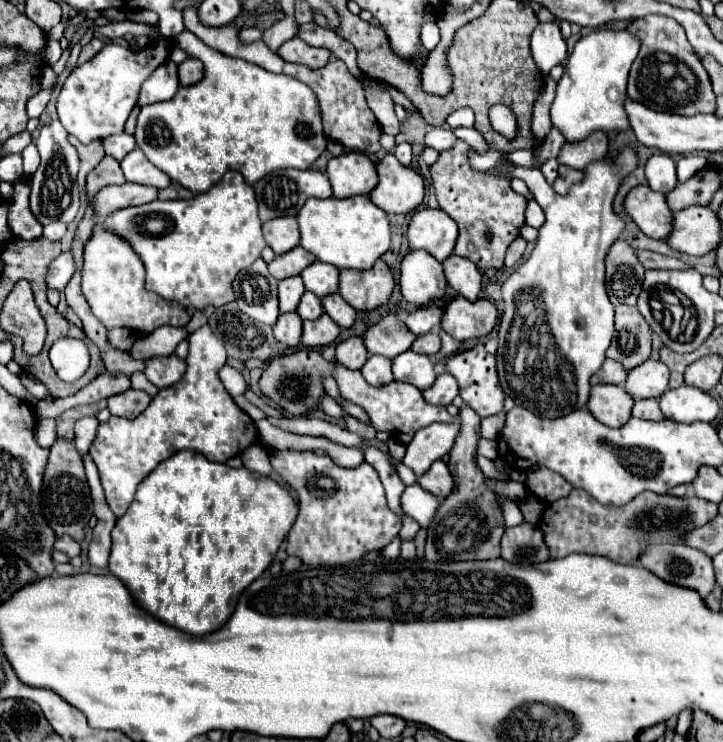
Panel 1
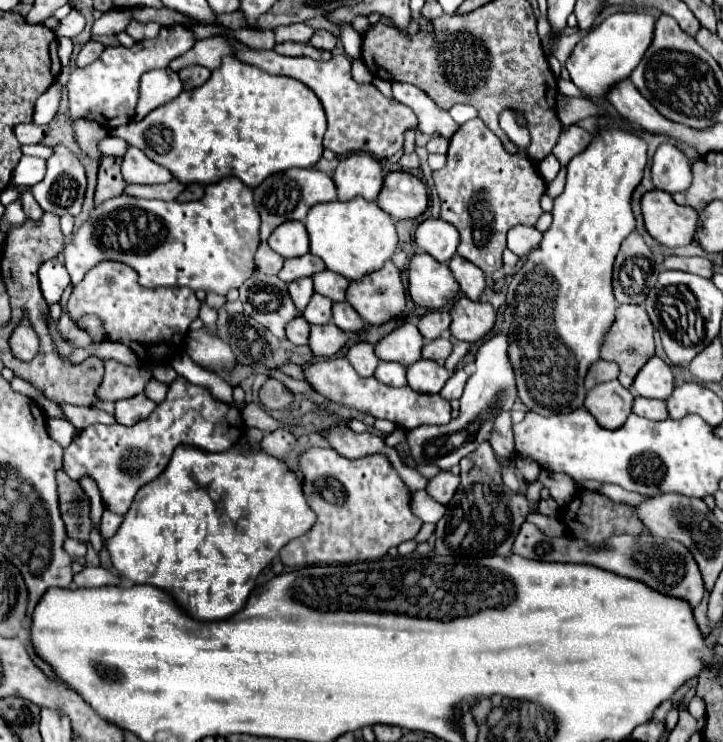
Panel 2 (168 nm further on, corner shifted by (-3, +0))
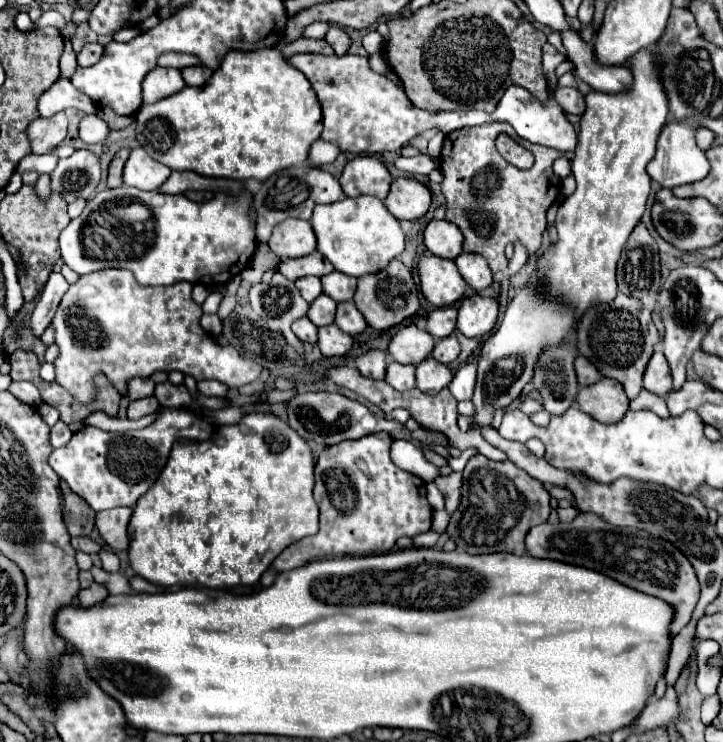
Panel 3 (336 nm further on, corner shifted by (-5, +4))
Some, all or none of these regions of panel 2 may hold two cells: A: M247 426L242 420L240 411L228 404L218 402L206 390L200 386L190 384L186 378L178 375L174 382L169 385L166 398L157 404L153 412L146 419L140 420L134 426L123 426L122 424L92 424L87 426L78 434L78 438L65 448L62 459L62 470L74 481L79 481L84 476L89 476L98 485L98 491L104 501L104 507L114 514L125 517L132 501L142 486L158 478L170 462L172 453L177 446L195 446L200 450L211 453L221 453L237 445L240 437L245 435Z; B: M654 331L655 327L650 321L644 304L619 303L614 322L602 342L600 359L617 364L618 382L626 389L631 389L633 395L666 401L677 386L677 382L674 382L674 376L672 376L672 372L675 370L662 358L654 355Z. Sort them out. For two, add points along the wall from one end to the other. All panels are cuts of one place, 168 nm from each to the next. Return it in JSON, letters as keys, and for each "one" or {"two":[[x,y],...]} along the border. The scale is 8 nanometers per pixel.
{"A":"one","B":{"two":[[654,355],[637,372],[630,385],[631,388]]}}

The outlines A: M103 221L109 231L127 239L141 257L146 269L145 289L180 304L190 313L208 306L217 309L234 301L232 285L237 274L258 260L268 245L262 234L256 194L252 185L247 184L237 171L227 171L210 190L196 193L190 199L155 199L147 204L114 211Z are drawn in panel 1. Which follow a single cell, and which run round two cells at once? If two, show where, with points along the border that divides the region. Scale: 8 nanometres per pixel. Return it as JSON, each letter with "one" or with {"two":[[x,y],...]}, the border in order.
{"A":"one"}

